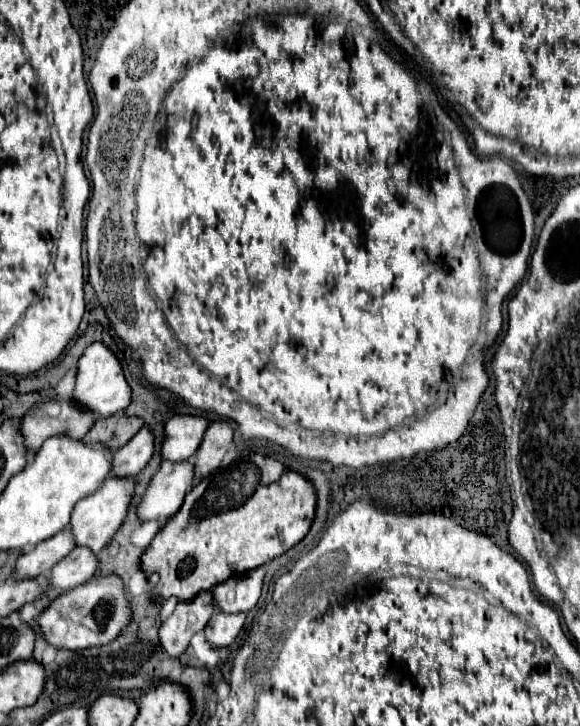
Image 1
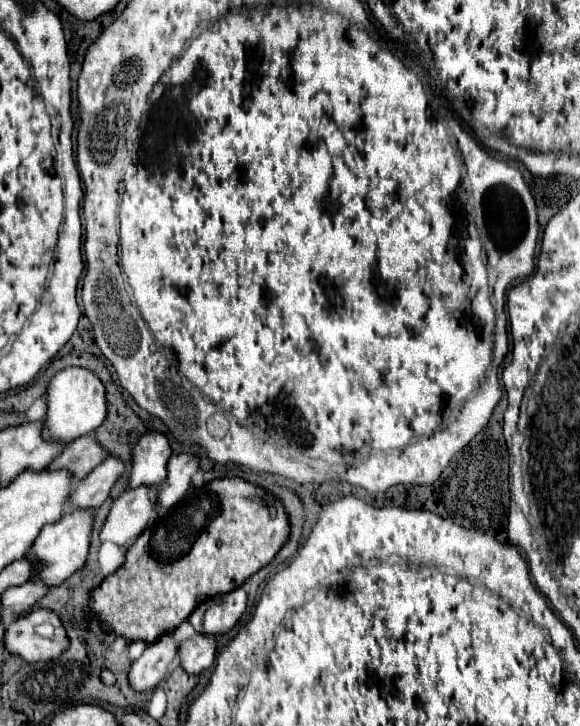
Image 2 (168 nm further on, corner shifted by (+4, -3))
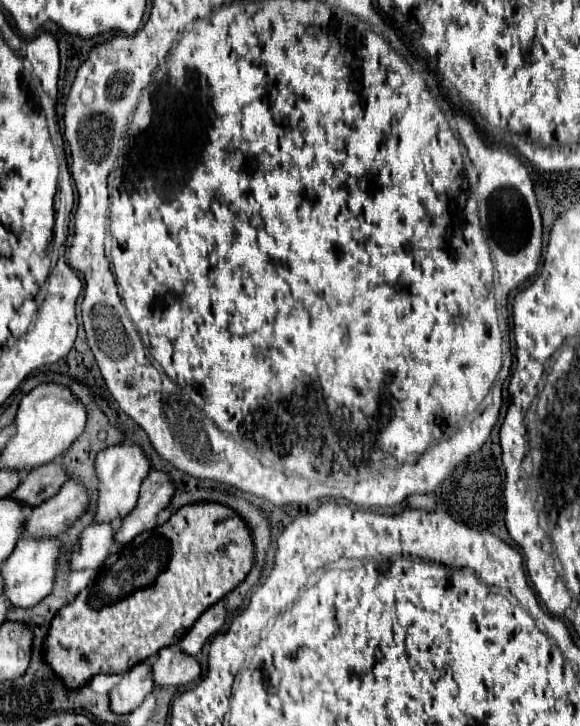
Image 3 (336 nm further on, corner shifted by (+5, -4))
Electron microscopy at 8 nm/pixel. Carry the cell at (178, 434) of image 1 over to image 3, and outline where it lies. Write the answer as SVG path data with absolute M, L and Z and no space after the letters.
M116 444L102 450L96 458L96 474L100 480L96 522L112 522L116 518L124 518L126 514L130 514L136 506L136 498L140 496L140 486L144 478L150 474L150 470L152 462L138 444Z

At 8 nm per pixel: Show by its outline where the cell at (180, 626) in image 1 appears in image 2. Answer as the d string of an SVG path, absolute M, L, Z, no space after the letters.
M167 633L153 645L149 645L143 655L129 669L129 685L135 691L151 691L155 689L167 675L169 663L177 657L177 643L173 635Z

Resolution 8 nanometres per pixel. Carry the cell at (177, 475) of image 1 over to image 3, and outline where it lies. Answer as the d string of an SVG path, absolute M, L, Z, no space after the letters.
M94 522L88 528L84 528L70 562L72 570L98 568L116 546L114 534L116 534L114 522Z

